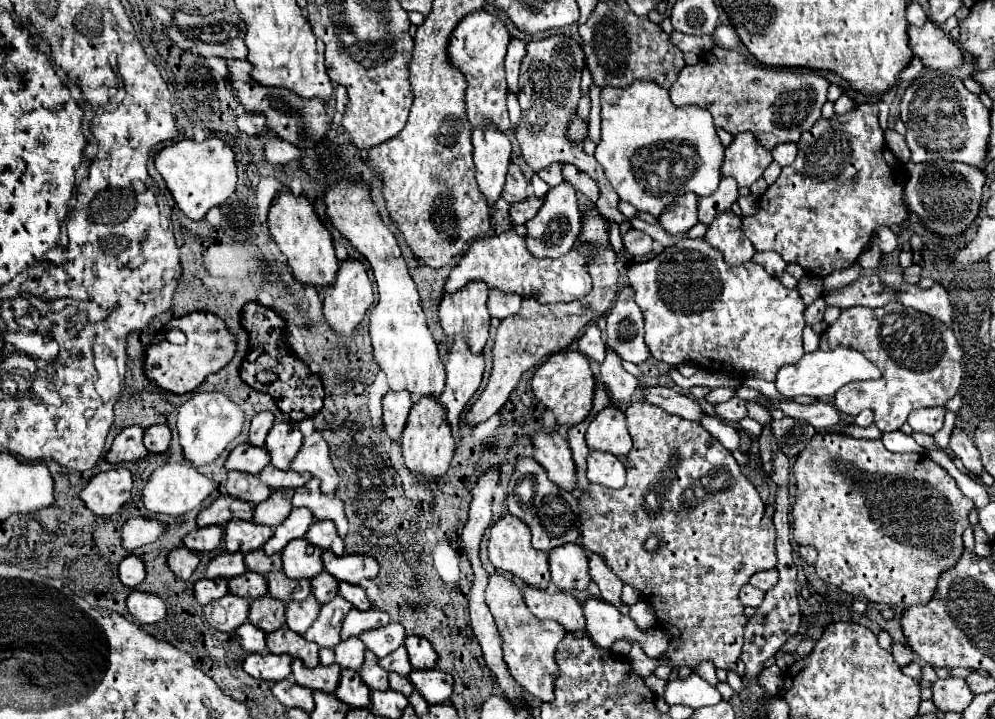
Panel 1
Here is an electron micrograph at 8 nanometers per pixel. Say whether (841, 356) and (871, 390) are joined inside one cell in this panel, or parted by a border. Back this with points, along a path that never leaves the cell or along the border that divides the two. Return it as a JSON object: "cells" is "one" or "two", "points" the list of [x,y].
{"cells":"two","points":[[881,372],[881,376],[879,376],[879,379],[854,381],[854,383],[850,383],[849,385],[842,387]]}

